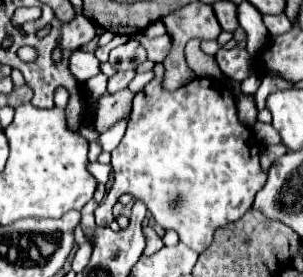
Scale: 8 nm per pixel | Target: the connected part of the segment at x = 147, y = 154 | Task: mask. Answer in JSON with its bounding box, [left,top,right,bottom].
[106,33,266,253]

